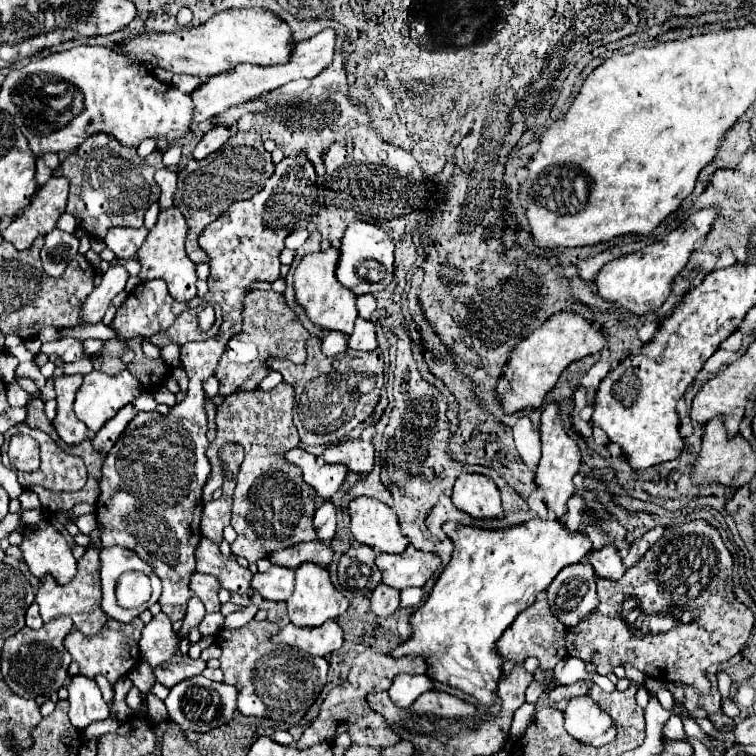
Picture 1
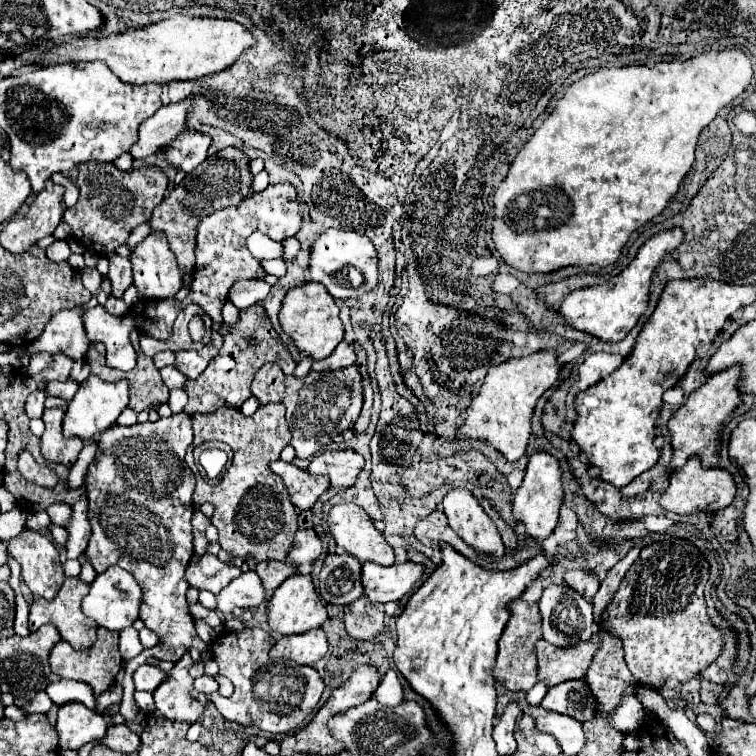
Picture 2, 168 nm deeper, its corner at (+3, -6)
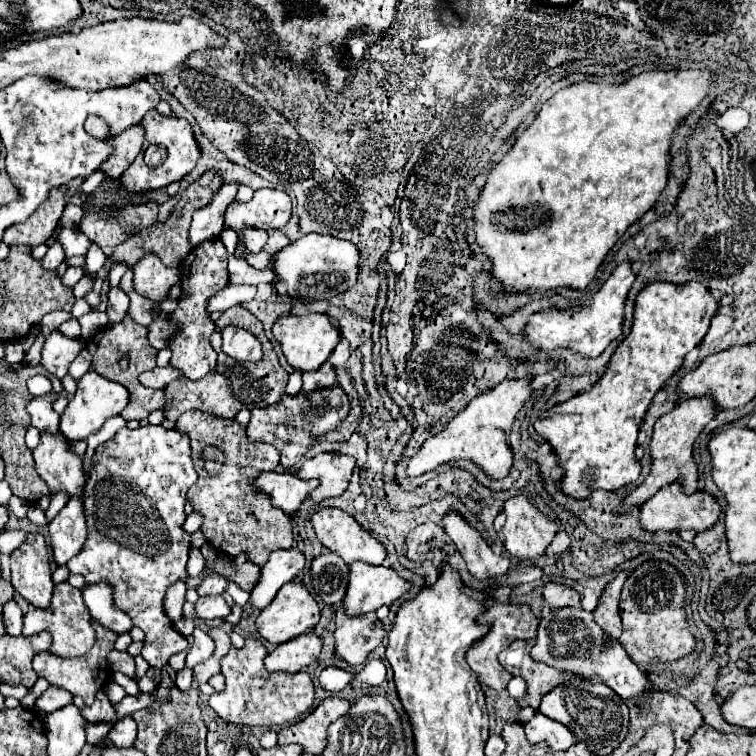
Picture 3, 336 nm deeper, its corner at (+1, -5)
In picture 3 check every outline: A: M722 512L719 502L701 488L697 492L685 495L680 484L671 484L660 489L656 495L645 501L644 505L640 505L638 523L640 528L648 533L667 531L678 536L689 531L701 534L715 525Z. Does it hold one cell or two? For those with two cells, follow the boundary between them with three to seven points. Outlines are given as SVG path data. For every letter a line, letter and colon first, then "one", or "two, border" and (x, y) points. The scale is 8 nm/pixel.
A: one

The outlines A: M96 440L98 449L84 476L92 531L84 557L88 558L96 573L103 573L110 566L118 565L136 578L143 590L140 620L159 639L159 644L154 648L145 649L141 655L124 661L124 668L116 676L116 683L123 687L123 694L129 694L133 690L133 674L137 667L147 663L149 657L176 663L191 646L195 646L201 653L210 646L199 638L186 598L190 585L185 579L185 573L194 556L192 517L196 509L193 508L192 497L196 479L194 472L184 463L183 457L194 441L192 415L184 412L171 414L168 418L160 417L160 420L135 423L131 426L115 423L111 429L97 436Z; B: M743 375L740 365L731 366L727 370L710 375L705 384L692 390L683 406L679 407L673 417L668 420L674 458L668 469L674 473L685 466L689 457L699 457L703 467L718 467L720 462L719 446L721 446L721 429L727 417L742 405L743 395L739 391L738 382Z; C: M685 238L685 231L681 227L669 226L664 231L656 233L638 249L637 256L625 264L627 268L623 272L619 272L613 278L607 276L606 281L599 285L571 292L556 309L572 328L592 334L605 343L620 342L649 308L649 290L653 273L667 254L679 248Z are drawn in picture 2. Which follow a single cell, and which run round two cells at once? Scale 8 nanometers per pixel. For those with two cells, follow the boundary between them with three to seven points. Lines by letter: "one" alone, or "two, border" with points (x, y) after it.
A: one
B: one
C: one

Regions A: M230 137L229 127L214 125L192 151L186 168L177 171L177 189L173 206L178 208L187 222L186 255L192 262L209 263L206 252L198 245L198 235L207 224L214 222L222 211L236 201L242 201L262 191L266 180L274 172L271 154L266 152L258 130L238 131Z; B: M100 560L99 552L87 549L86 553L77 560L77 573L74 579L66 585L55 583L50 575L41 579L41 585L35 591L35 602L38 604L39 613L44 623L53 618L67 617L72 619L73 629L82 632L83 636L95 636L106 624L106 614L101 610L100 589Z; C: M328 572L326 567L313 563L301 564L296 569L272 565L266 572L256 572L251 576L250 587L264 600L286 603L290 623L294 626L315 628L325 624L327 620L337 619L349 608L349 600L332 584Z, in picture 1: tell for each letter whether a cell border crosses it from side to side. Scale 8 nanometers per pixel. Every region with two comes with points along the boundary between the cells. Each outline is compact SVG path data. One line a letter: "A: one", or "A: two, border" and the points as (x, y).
A: two, border (229, 136), (215, 151), (199, 160), (191, 159)
B: one
C: two, border (294, 569), (293, 590), (285, 600), (286, 602)

